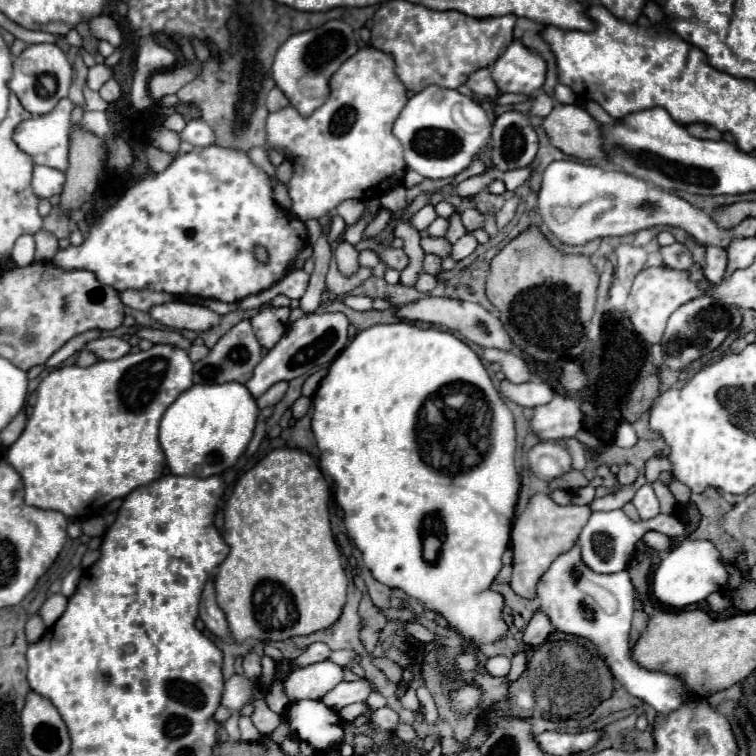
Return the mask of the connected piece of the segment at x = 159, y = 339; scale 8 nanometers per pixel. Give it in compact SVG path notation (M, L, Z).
M140 329L136 335L152 341L152 343L170 343L170 345L176 345L182 349L192 347L192 343L180 331L174 331L174 329Z

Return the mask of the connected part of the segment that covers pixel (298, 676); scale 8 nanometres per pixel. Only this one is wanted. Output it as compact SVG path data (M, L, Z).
M320 661L302 669L292 669L284 681L290 701L322 699L344 677L344 667L332 661Z

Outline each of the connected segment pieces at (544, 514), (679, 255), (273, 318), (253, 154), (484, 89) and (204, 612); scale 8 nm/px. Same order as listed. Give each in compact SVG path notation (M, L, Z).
M536 493L526 505L524 513L516 519L512 529L512 551L514 551L514 571L512 571L512 589L516 595L534 599L534 587L538 579L548 571L550 563L562 553L574 547L582 527L586 525L592 509L588 505L558 505L548 495Z
M672 243L668 247L660 247L658 251L662 255L664 265L668 265L672 269L688 269L690 265L694 265L688 249L682 243Z
M266 305L250 319L254 333L264 349L272 349L278 343L278 339L286 333L288 317L290 317L290 307Z
M256 147L248 153L254 165L258 165L262 171L266 171L270 177L274 177L274 165L268 161L268 149L266 147Z
M478 69L474 75L470 75L470 79L466 81L466 85L478 95L478 97L496 97L498 95L498 87L490 75L488 69Z
M208 579L206 585L204 585L204 591L202 591L202 599L200 599L200 619L206 623L206 627L222 637L222 639L230 639L230 629L228 629L228 623L226 623L226 615L224 611L218 607L216 599L214 599L214 581Z

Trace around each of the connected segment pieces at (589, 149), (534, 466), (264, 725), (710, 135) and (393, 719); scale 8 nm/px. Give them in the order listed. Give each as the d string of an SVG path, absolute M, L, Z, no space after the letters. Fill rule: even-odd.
M556 103L540 125L550 143L566 155L602 159L602 151L598 151L598 123L582 107Z
M540 441L528 451L528 465L538 479L552 481L572 469L572 457L558 443Z
M256 699L252 705L254 705L254 715L252 715L254 727L256 727L262 735L272 733L272 731L280 725L282 715L280 715L280 713L270 711L270 709L268 709L268 705L264 703L264 699Z
M692 123L686 127L688 133L696 139L712 139L712 141L720 141L722 139L722 133L710 125L702 125L702 123Z
M370 707L364 711L364 717L368 717L368 725L372 727L378 727L386 733L394 733L396 731L396 725L398 725L398 715L396 711L388 709L388 707L382 707L382 709L376 709L372 711Z

